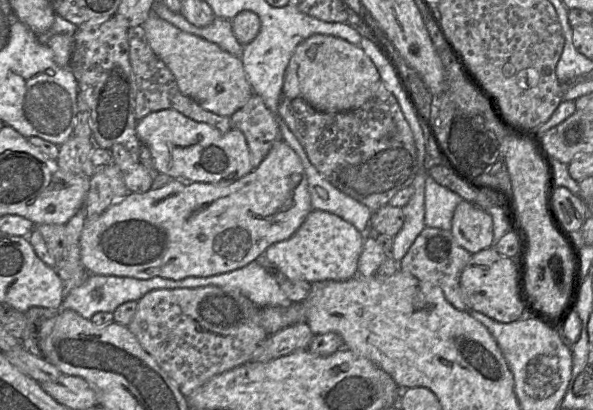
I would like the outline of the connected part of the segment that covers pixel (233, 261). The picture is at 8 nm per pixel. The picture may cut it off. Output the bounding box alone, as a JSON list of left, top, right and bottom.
[80,140,312,280]

